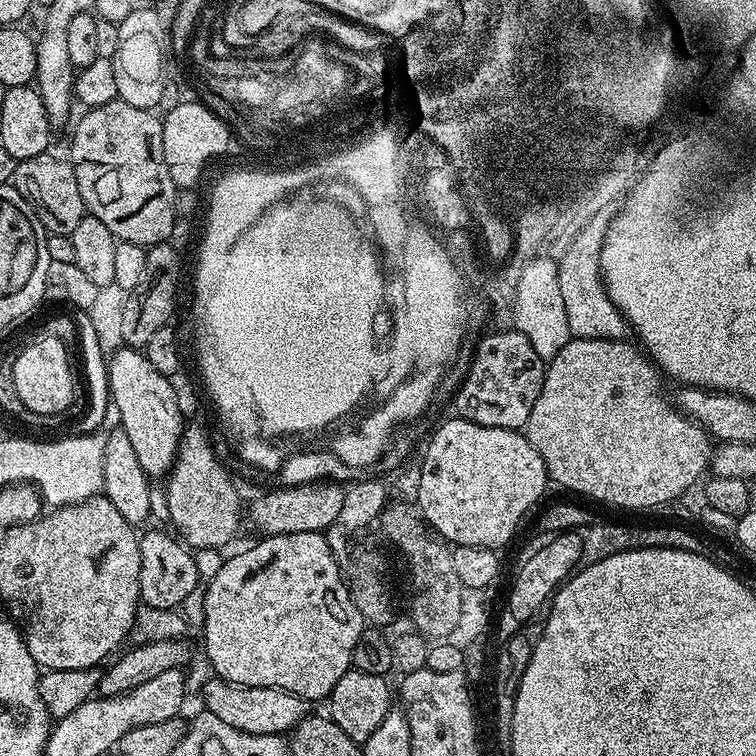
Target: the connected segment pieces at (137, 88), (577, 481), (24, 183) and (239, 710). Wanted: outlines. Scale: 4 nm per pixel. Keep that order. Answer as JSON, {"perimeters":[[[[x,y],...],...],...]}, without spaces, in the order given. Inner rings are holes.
{"perimeters":[[[[138,6],[118,26],[118,50],[110,57],[114,66],[114,78],[118,82],[117,97],[130,106],[155,109],[162,95],[168,68],[168,40],[170,32],[163,20],[152,8]]],[[[571,339],[558,354],[554,354],[555,364],[546,370],[542,390],[538,394],[538,402],[534,402],[534,410],[530,410],[530,418],[523,426],[523,433],[528,437],[530,446],[538,450],[542,462],[548,471],[548,479],[553,485],[561,484],[568,492],[577,492],[580,496],[589,496],[600,504],[613,504],[616,508],[660,508],[671,500],[679,498],[683,492],[701,483],[702,477],[709,471],[714,451],[714,441],[696,421],[683,416],[671,399],[664,397],[665,377],[659,368],[635,343],[628,344],[624,340],[580,340]]],[[[47,152],[17,161],[11,183],[35,208],[46,232],[51,235],[71,235],[86,214],[86,209],[71,163],[52,155]]],[[[219,678],[206,683],[202,700],[204,700],[203,707],[210,714],[214,714],[214,718],[222,718],[226,726],[234,726],[234,730],[242,730],[246,734],[278,736],[291,733],[310,712],[309,701],[303,700],[293,692],[277,688],[251,688],[241,684],[231,684]]]]}

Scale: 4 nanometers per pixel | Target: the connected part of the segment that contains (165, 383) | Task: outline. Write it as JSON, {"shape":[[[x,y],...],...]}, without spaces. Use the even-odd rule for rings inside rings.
{"shape":[[[120,347],[107,361],[108,386],[110,404],[113,409],[120,411],[119,427],[123,428],[134,451],[138,454],[138,463],[149,478],[167,477],[172,470],[172,463],[176,460],[176,451],[180,445],[180,435],[184,433],[186,420],[180,417],[180,400],[172,389],[173,381],[167,376],[158,374],[154,366],[150,366],[147,356],[138,348]]]}

